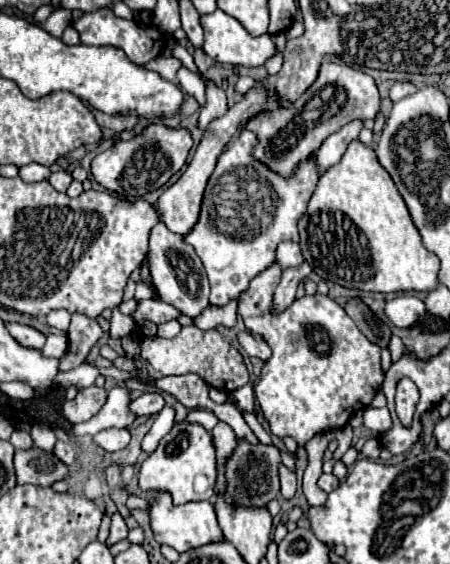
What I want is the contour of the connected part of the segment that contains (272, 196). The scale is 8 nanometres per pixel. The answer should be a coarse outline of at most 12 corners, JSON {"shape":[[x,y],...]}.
{"shape":[[243,130],[219,156],[183,236],[209,302],[235,300],[271,266],[319,180],[287,180]]}

